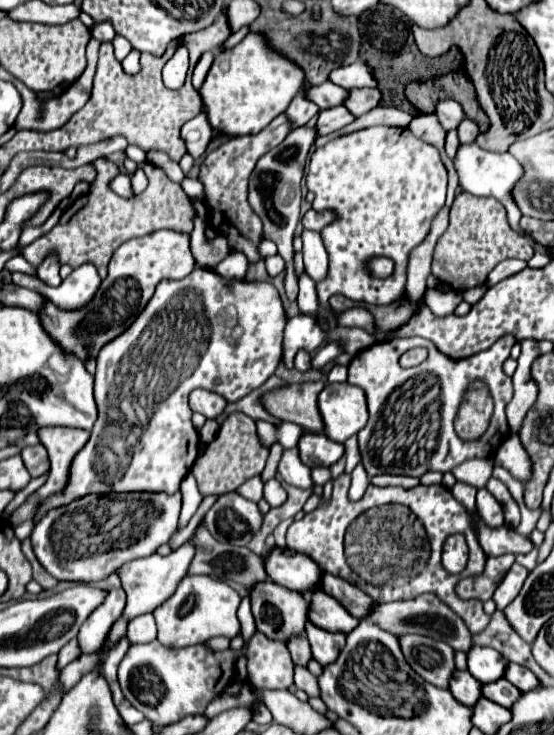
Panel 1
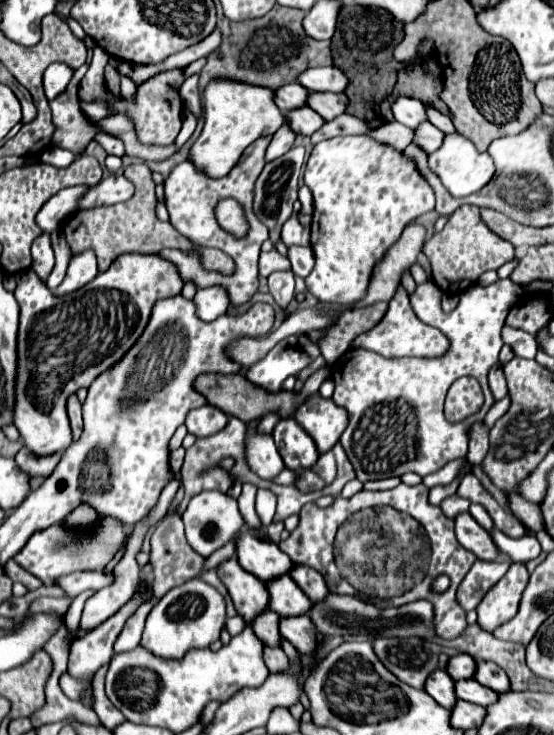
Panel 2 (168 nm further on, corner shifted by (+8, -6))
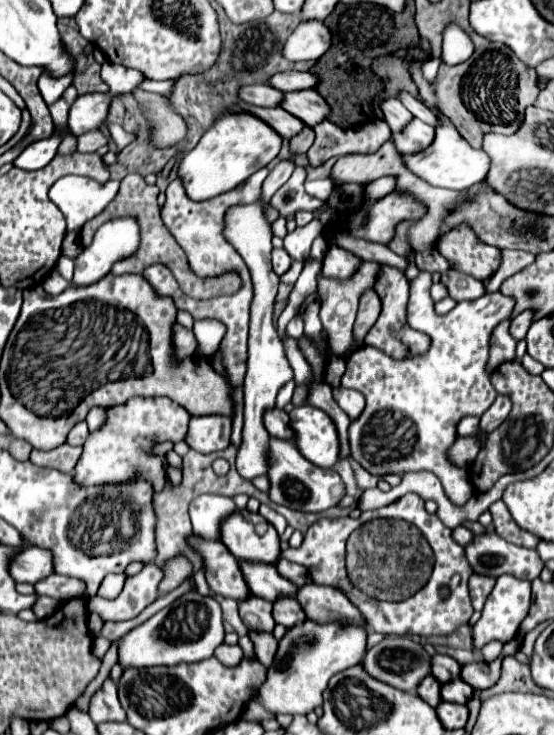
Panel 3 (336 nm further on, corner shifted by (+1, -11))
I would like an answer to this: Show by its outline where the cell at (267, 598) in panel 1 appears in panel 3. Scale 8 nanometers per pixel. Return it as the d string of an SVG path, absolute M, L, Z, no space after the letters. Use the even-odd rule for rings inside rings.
M190 535L188 543L194 551L198 549L206 581L216 595L232 597L236 601L246 599L246 593L250 591L246 591L246 581L238 571L238 561L230 551L226 551L226 547L222 547L220 541L206 541L198 535Z

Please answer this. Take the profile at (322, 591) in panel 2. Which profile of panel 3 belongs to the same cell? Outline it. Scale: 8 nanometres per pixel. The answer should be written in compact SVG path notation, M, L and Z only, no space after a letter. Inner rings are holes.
M282 557L278 559L276 569L278 569L278 573L280 573L282 577L286 577L288 581L292 581L294 585L306 585L306 583L312 581L310 575L308 575L308 571L306 571L304 567L300 567L300 565L296 565L296 563L290 563L290 561L282 559Z

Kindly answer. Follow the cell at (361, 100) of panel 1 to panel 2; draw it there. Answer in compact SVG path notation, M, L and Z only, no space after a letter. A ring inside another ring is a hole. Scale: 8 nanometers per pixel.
M311 92L307 106L311 106L325 120L335 120L337 116L345 114L349 106L349 98L345 94L333 94L333 92L319 92L319 94Z

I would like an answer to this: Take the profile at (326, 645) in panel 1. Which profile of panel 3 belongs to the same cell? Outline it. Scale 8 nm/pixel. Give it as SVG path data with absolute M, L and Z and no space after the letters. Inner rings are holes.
M278 597L274 601L274 609L272 609L272 617L276 623L284 625L284 627L292 627L294 623L306 619L300 603L296 601L296 597Z

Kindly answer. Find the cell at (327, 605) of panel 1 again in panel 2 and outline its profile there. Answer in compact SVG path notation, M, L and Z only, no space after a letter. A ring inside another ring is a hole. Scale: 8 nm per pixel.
M291 576L279 578L279 582L271 582L267 586L271 594L271 610L275 610L281 618L287 616L305 616L311 612L311 600L299 590Z

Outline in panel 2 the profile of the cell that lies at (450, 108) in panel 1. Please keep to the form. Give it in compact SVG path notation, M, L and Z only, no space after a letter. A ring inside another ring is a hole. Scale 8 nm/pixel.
M397 98L391 110L397 122L411 126L411 128L417 128L419 124L427 122L427 106L415 98Z

